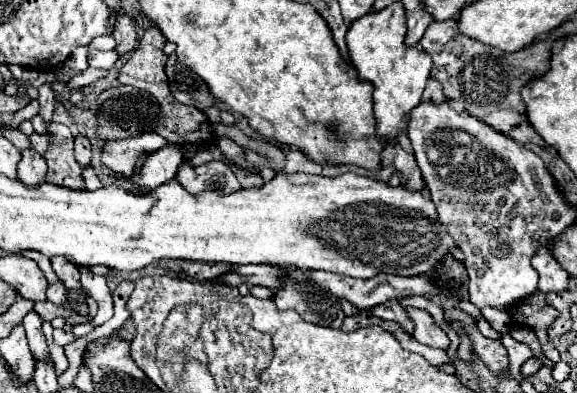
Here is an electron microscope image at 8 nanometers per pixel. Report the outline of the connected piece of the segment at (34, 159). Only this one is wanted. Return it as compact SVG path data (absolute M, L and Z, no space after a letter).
M35 149L21 151L21 161L17 167L19 181L23 181L25 185L39 185L45 177L45 169L47 169L47 163L43 155L39 155Z

